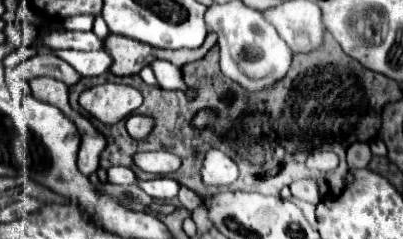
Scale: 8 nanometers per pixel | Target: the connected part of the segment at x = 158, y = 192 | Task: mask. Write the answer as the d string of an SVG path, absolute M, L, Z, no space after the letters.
M153 178L153 180L145 180L139 182L139 186L157 200L171 200L177 196L179 192L179 184L173 178Z

